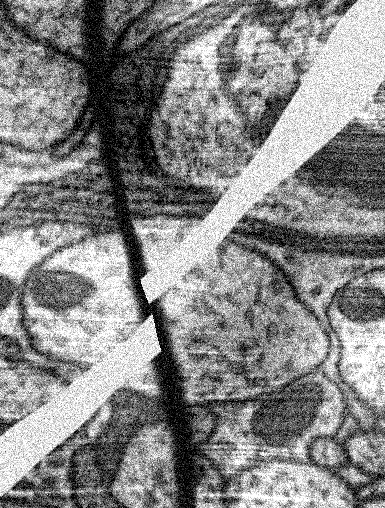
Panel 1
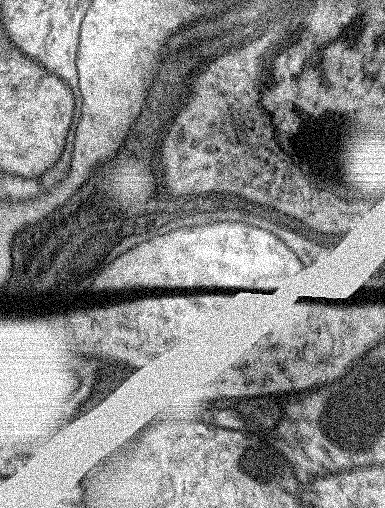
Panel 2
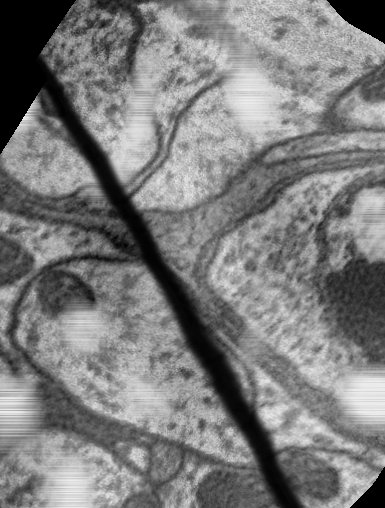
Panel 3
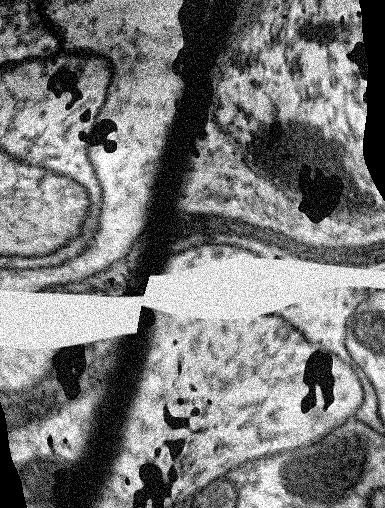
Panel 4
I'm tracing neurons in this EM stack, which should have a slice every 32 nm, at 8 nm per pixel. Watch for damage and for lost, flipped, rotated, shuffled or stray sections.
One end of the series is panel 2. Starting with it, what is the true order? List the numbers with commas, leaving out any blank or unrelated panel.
2, 3, 1, 4

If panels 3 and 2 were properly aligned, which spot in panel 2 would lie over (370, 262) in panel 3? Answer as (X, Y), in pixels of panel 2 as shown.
(317, 115)

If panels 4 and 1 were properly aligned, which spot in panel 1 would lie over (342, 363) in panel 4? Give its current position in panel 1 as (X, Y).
(316, 325)

